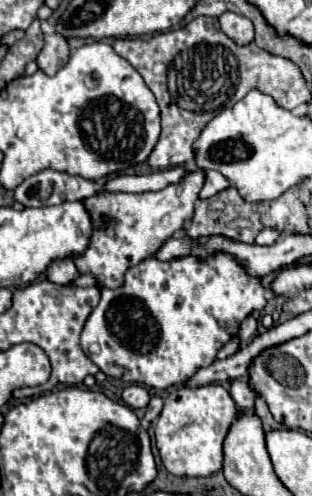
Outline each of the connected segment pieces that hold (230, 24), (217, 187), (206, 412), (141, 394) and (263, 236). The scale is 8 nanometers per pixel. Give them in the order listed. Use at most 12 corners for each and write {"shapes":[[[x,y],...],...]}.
{"shapes":[[[237,13],[219,17],[221,31],[237,45],[255,39],[253,23]],[[219,171],[205,173],[199,197],[213,197],[229,187],[229,179]],[[219,385],[173,387],[155,423],[165,469],[223,467],[237,405]],[[141,385],[123,389],[123,401],[133,409],[145,409],[149,391]],[[263,229],[257,235],[257,245],[273,245],[281,231]]]}

